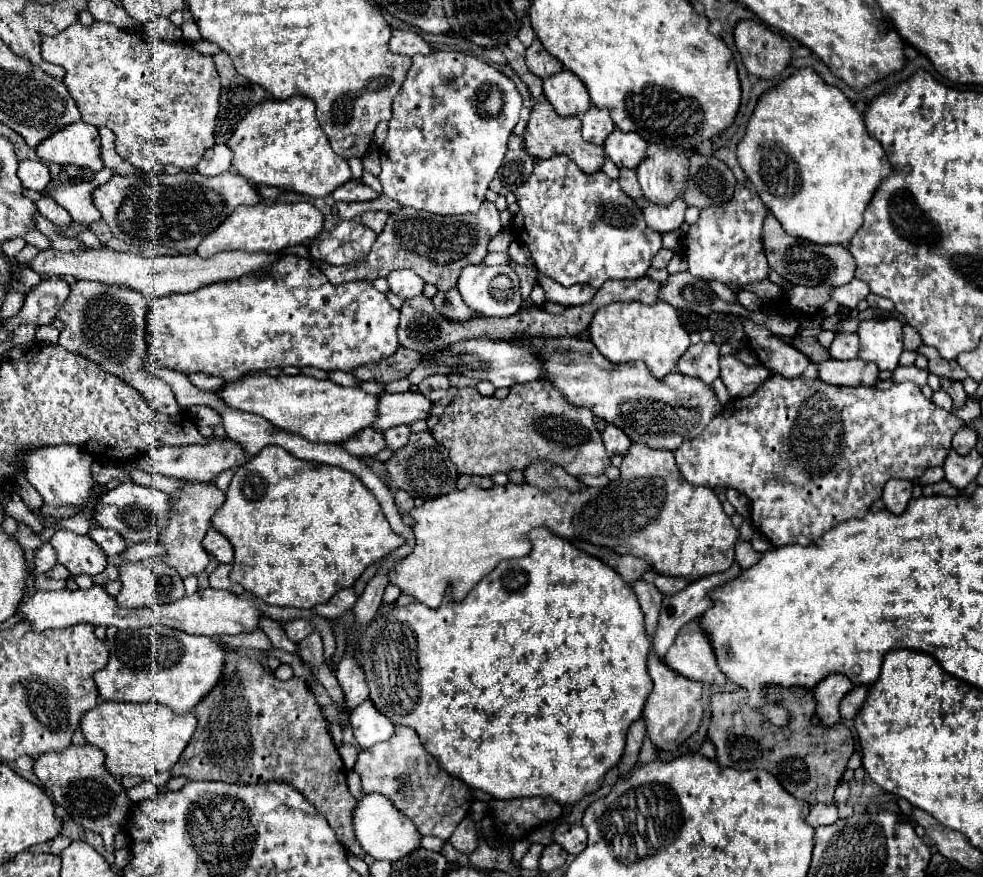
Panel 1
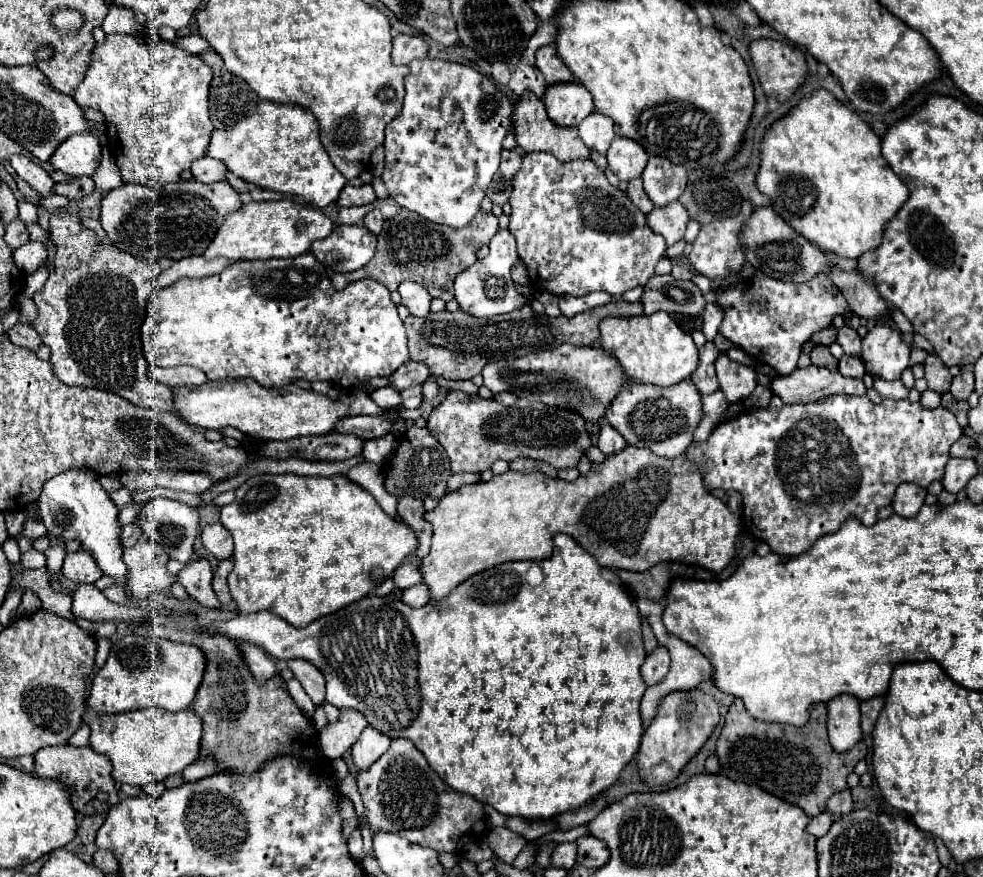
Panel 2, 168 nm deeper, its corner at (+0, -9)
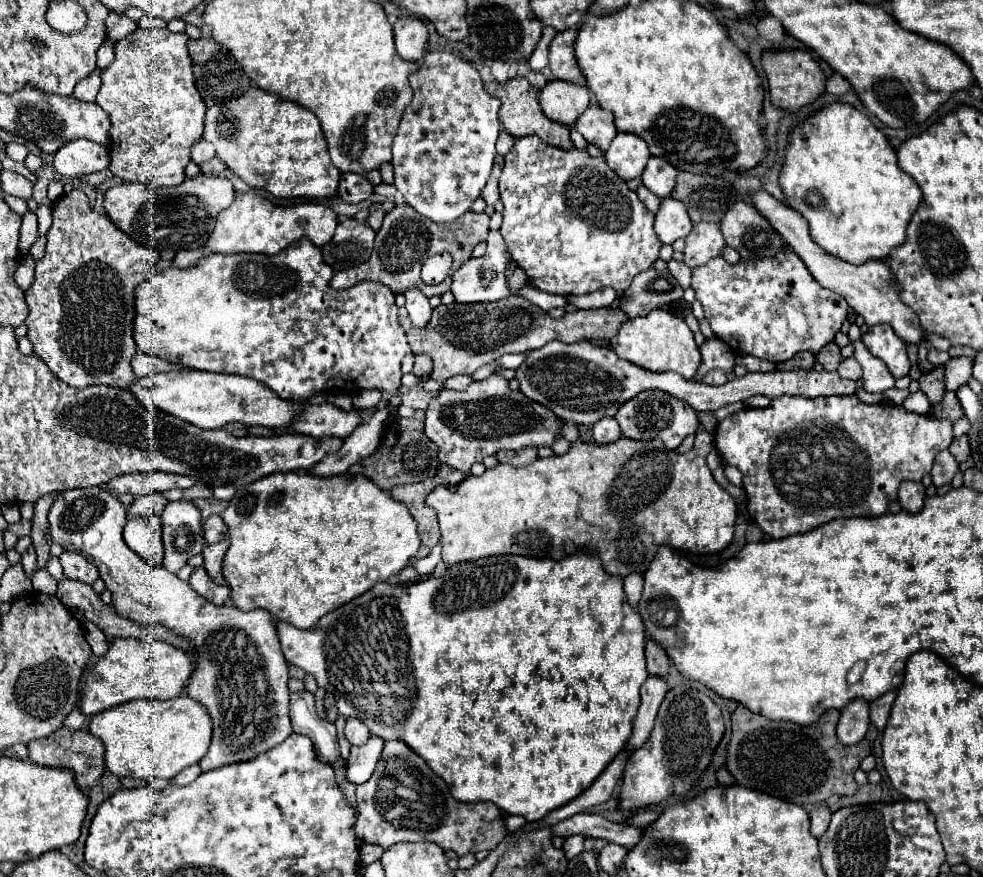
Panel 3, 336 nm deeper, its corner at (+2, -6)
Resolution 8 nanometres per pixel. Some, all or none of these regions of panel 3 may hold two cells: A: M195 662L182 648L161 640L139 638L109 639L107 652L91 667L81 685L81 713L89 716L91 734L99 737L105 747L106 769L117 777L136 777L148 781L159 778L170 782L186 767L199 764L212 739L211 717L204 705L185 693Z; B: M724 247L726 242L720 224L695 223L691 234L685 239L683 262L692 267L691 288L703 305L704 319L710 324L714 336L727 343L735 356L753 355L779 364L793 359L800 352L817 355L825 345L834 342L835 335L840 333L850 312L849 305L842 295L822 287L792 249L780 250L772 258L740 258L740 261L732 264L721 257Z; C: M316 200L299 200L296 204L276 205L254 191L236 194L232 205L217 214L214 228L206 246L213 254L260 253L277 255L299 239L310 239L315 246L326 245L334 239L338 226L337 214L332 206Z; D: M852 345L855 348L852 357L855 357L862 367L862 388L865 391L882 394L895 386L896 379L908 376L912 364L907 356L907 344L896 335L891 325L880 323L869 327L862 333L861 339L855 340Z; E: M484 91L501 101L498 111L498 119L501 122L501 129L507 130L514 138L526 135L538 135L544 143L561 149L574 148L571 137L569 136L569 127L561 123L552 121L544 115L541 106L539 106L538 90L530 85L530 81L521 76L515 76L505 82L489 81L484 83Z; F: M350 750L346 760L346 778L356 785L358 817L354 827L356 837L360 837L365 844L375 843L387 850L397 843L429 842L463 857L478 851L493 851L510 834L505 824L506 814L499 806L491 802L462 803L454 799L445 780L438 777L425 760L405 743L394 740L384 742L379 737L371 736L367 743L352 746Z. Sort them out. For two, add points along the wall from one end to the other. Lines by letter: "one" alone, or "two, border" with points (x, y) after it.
A: two, border (184, 693), (165, 700), (133, 698), (89, 716)
B: two, border (720, 256), (714, 256), (692, 268)
C: one
D: two, border (860, 339), (864, 346), (885, 365), (895, 380)
E: one
F: two, border (384, 742), (370, 777), (356, 786)

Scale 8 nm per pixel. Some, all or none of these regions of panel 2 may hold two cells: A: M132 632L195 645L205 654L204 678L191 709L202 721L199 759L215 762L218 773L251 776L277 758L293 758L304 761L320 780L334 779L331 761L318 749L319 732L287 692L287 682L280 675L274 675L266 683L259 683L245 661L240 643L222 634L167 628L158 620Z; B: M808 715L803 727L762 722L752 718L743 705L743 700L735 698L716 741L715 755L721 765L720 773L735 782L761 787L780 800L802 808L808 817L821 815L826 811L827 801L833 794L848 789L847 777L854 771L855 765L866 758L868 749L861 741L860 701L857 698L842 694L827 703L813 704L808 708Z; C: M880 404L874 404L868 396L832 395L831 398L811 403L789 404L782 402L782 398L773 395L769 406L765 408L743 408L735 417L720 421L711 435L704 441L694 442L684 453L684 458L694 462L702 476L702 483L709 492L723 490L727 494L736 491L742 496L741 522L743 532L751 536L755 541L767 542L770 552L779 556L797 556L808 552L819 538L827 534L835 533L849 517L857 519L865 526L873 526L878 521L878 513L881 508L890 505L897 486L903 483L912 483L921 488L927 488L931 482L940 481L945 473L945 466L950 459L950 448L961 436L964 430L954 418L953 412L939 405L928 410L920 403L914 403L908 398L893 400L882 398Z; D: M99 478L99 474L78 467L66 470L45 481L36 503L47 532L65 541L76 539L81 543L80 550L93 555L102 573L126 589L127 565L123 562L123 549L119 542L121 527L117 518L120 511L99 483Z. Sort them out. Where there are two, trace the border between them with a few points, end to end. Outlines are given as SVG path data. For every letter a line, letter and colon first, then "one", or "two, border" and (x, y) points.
A: one
B: two, border (826, 703), (825, 726), (830, 745), (835, 750), (841, 752), (851, 748), (860, 741)
C: one
D: one

